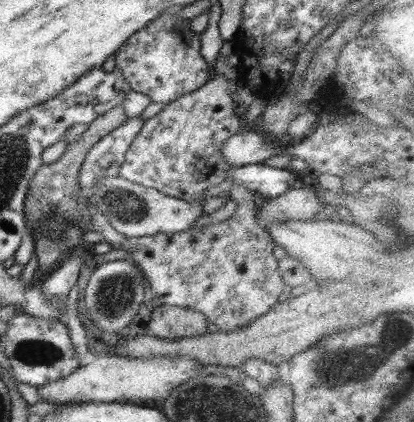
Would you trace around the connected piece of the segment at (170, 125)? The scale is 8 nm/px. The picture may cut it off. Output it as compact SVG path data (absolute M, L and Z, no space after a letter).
M212 74L211 78L195 92L182 94L177 100L167 103L156 115L145 119L141 129L124 152L124 161L118 170L118 176L126 181L152 188L179 200L189 203L204 202L204 190L219 184L225 179L229 169L235 169L225 160L221 160L219 149L227 138L239 130L241 121L236 108L236 97L229 91L230 82L222 74Z

